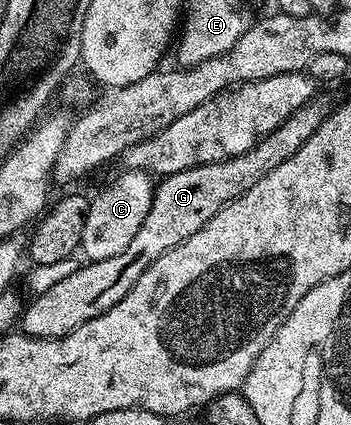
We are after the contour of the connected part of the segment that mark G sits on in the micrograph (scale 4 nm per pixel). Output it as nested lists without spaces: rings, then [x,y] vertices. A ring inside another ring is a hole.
[[[317,94],[246,153],[163,176],[155,186],[148,215],[144,217],[139,232],[132,237],[131,244],[124,252],[116,257],[84,263],[84,266],[68,272],[63,279],[56,280],[51,287],[44,288],[31,303],[29,300],[23,306],[20,316],[21,334],[30,335],[34,339],[59,339],[72,333],[92,317],[108,313],[108,309],[112,309],[112,305],[116,305],[116,301],[123,299],[128,289],[132,289],[132,285],[140,281],[140,273],[144,273],[157,257],[162,257],[168,249],[198,232],[220,209],[246,193],[261,178],[276,169],[276,166],[294,156],[301,145],[315,135],[316,129],[331,109],[329,97]]]

